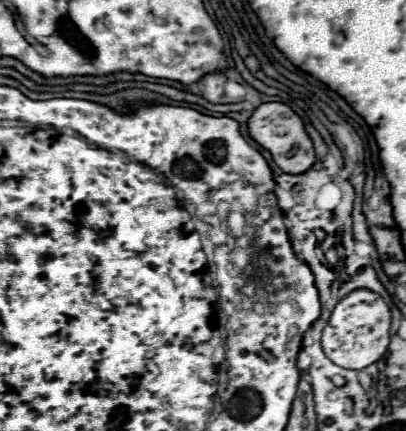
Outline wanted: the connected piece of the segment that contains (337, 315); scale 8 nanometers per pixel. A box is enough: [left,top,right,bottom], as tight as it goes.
[322,289,390,369]

